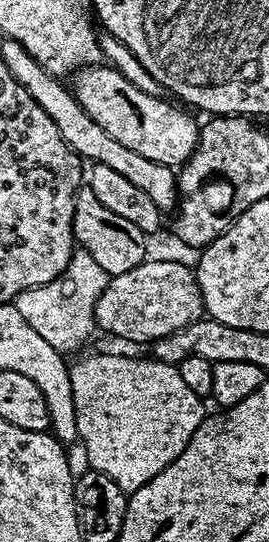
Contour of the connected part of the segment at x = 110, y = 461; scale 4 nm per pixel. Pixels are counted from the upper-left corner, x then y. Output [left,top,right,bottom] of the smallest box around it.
[70,355,205,495]

